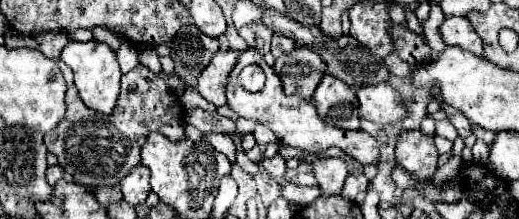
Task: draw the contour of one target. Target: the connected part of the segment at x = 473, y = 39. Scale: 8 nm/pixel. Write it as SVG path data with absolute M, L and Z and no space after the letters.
M446 17L440 25L440 35L446 45L460 45L474 55L482 55L482 39L466 17Z

